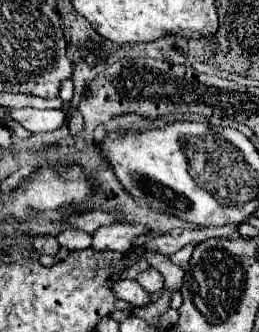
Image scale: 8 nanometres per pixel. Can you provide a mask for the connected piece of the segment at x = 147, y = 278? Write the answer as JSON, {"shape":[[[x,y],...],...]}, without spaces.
{"shape":[[[149,268],[149,270],[141,272],[137,280],[145,286],[147,292],[157,292],[157,290],[163,288],[163,276],[155,268]]]}

